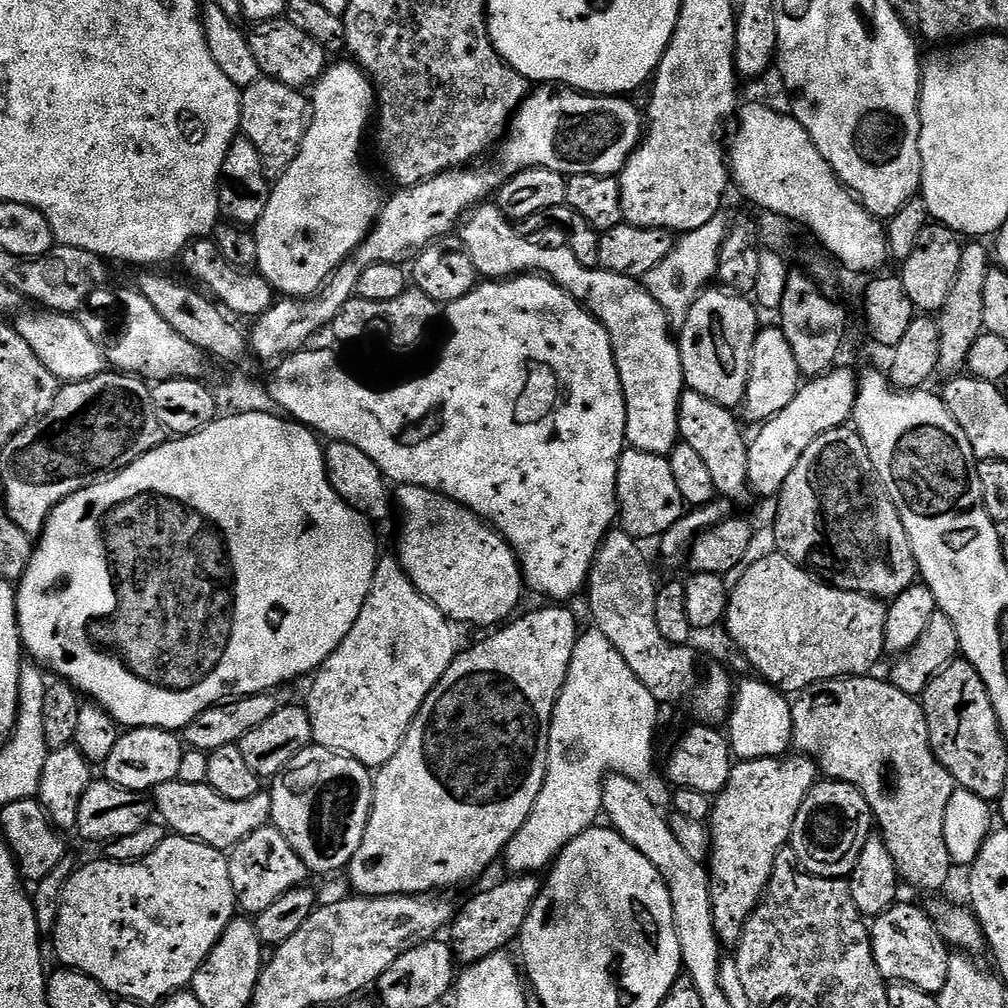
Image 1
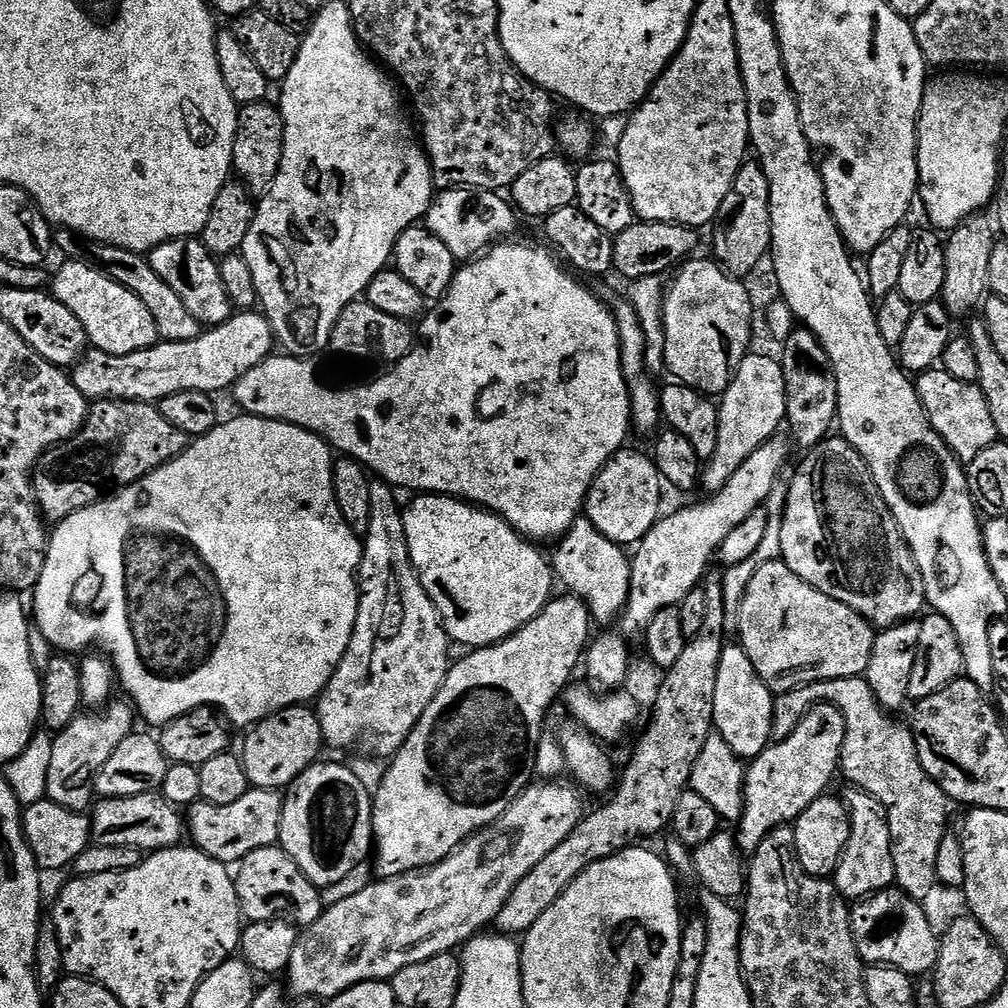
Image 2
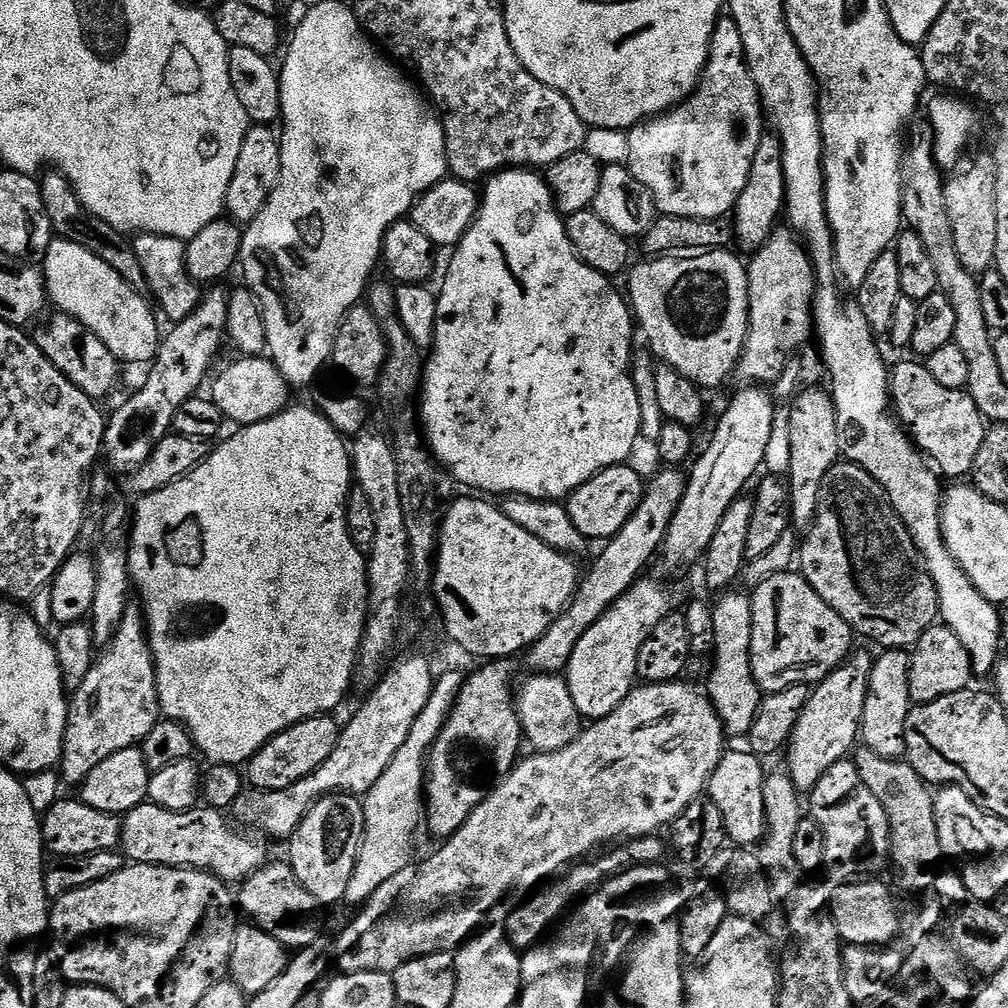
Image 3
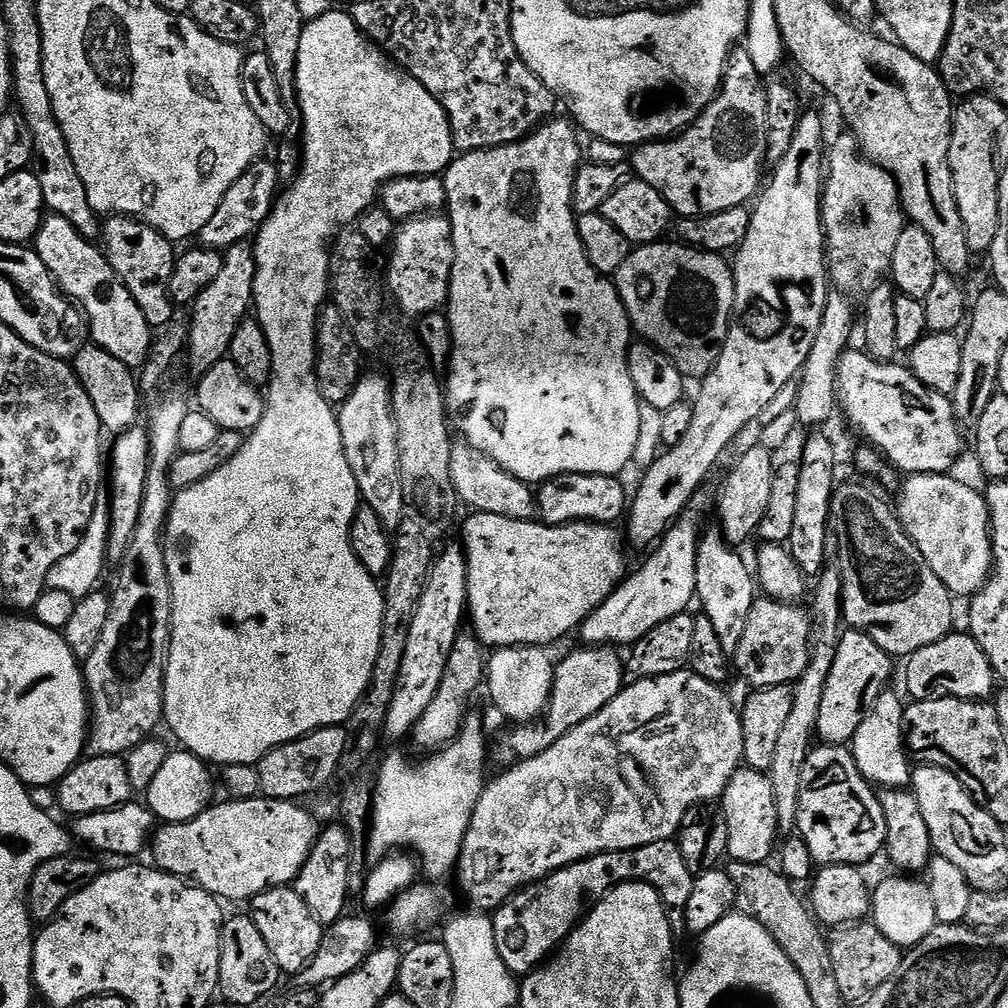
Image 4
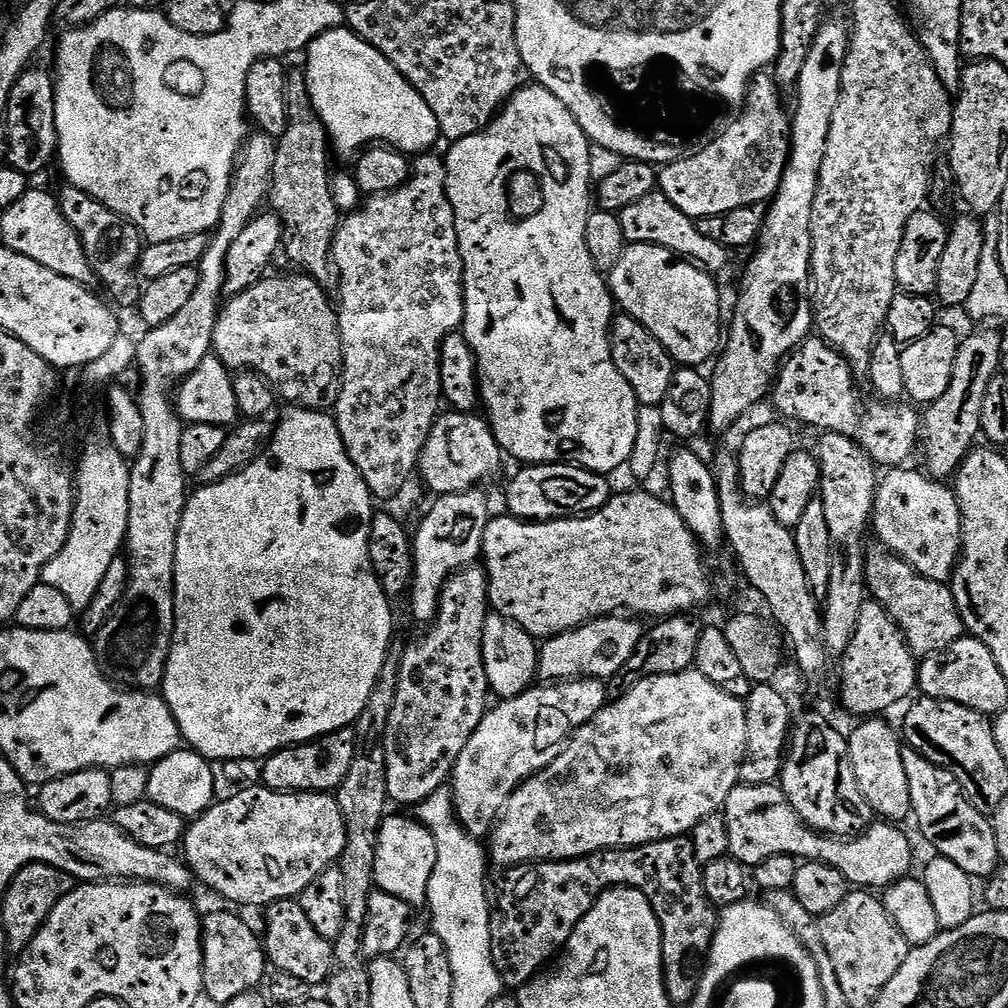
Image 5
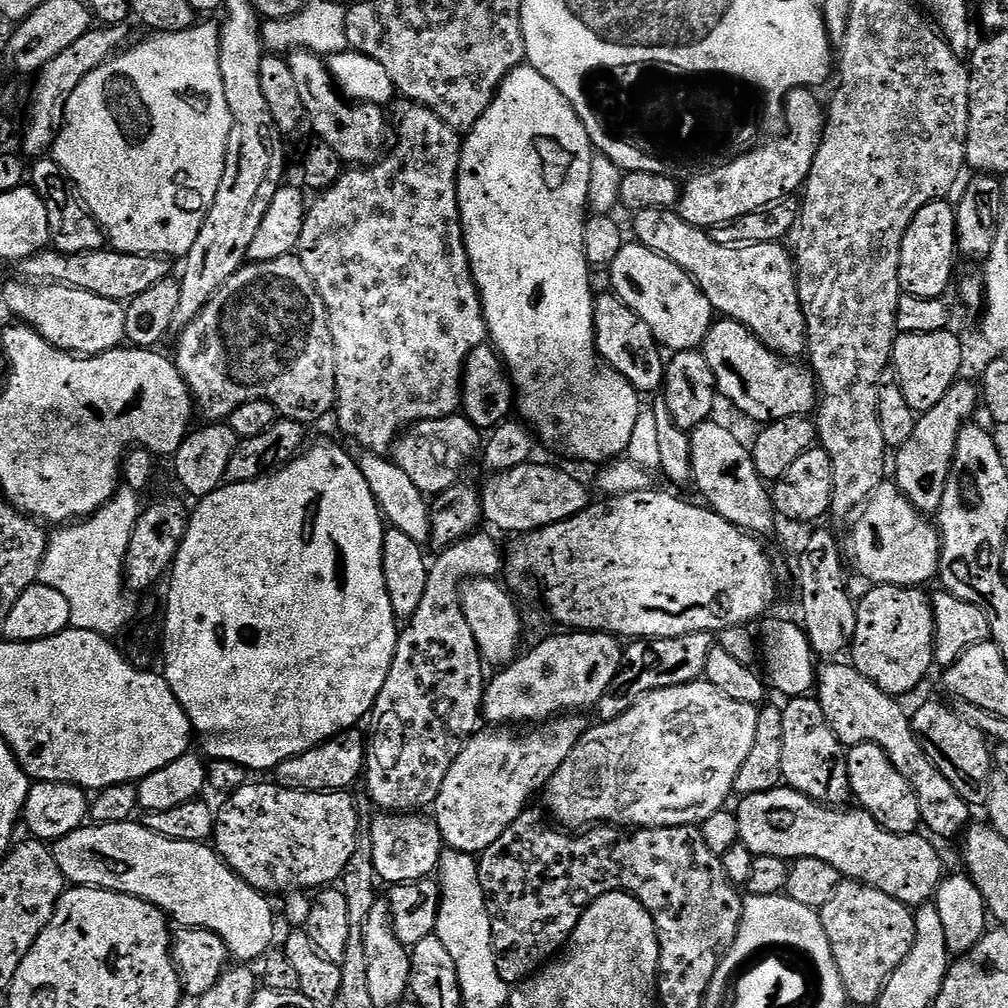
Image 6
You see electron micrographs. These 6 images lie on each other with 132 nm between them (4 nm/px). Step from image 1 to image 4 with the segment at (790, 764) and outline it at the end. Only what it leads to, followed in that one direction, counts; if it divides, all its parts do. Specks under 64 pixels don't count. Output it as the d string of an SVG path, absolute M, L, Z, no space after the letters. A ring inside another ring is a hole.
M848 630L841 635L834 666L830 666L830 678L826 678L822 707L818 709L816 735L823 743L844 746L852 741L874 702L878 702L880 695L889 687L892 664L893 657L882 650L882 646L878 646L878 642L874 642L874 638L870 638L867 633Z

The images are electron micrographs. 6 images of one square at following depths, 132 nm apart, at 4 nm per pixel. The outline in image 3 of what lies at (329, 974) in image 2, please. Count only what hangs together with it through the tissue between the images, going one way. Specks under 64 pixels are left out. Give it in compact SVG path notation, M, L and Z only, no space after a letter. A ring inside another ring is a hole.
M671 680L668 684L644 684L633 687L632 693L609 716L589 723L572 744L562 746L562 750L531 754L532 756L528 757L525 755L516 767L493 787L487 798L472 811L464 825L454 835L447 837L446 842L441 843L444 845L429 860L424 860L421 864L413 862L407 868L385 875L382 886L378 886L378 890L374 890L371 898L357 911L360 913L336 936L334 952L335 955L336 952L340 955L339 971L344 974L350 972L387 972L391 974L398 970L398 966L419 956L455 949L489 923L488 915L507 896L512 896L515 892L531 893L537 886L543 885L549 878L555 877L565 866L587 857L591 853L588 852L591 848L596 848L599 844L604 843L607 845L609 842L616 842L621 838L650 836L659 833L661 831L659 828L667 829L671 826L682 814L682 810L686 810L686 806L690 806L690 802L701 799L705 795L708 779L711 778L721 756L726 751L724 723L718 718L712 701L701 689L699 692L694 685L684 683L680 680Z

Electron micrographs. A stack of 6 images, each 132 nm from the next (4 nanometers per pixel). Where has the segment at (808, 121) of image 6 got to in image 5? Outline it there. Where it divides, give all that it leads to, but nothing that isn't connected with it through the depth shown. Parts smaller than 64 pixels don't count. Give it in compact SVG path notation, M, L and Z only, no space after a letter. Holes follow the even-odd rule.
M767 71L757 72L748 85L748 94L740 116L720 137L709 139L701 152L695 152L681 160L665 163L658 172L658 188L663 192L682 214L699 222L702 218L714 214L726 214L730 210L738 210L742 206L754 206L771 201L782 182L782 174L788 165L788 151L792 149L792 130L790 116L780 105L781 89Z

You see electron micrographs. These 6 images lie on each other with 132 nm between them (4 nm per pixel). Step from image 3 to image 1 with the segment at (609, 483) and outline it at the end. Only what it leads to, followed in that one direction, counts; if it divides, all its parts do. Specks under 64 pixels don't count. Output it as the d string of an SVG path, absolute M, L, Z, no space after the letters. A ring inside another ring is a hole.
M631 446L625 447L618 462L616 503L619 527L637 542L645 542L651 536L663 537L665 532L670 531L684 517L686 511L668 457L643 452Z

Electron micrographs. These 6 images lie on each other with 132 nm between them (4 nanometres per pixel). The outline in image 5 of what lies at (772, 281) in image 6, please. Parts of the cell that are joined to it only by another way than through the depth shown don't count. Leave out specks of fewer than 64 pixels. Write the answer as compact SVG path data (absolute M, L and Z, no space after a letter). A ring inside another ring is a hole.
M659 190L626 206L626 210L618 215L622 222L622 234L626 234L629 244L662 246L678 257L695 262L712 274L722 271L728 264L729 249L718 246L718 242L710 242L710 238L700 232L699 223L682 214L682 210L678 210L678 206L674 206L674 202L670 202L670 198L666 198Z

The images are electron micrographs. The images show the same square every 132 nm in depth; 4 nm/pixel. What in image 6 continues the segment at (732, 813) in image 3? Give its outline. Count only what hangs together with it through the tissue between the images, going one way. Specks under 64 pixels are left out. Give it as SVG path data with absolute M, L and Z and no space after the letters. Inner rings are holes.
M787 786L766 790L762 794L750 794L739 802L741 804L735 805L734 811L738 818L740 843L745 844L753 856L773 856L789 862L802 858L822 858L822 862L830 862L830 866L834 866L834 870L838 870L843 879L858 880L909 906L929 903L936 895L936 887L946 875L944 864L940 861L940 852L931 844L933 841L927 835L890 834L890 830L883 828L869 812L837 810L835 807L819 804L817 800L811 800L806 794L795 792Z

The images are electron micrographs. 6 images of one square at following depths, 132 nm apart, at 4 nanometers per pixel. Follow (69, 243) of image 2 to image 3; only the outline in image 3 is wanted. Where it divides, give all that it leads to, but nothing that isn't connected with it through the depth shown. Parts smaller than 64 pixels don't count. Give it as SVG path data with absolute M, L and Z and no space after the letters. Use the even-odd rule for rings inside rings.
M48 170L39 177L42 206L46 206L46 214L50 218L53 233L61 240L73 240L78 246L86 246L90 254L98 254L110 270L118 270L118 274L132 287L135 292L148 292L146 274L142 274L142 266L138 266L138 258L132 249L132 240L116 228L111 228L102 218L90 214L80 204L78 194L72 188L72 183L59 170Z

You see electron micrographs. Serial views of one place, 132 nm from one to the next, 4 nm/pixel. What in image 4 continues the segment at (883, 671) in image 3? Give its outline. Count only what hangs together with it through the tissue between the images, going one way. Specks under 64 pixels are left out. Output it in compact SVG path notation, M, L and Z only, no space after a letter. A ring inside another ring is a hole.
M885 690L878 702L866 714L862 726L854 734L850 742L850 751L856 760L858 770L868 779L869 784L886 788L908 788L912 783L913 765L908 765L910 753L904 738L904 709L905 701L900 701L892 693Z

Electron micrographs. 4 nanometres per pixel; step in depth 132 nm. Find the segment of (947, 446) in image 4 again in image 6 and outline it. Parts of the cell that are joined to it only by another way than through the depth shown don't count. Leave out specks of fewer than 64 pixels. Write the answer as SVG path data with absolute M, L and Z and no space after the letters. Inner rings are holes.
M717 319L706 334L702 351L706 362L710 362L710 370L714 370L717 393L723 399L725 396L742 415L757 420L757 425L773 424L775 420L782 418L808 416L817 407L818 385L815 375L805 365L804 369L800 362L793 362L777 352L771 352L749 328L742 326L737 320Z

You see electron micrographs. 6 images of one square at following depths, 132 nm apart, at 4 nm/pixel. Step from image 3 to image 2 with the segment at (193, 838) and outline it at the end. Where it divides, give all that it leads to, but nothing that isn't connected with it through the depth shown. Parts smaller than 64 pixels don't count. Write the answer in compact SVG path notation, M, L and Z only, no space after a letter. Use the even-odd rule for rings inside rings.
M160 792L137 796L109 796L95 801L90 812L92 843L98 846L126 846L137 848L141 854L175 848L186 836L186 820L178 813L177 805L169 802Z

